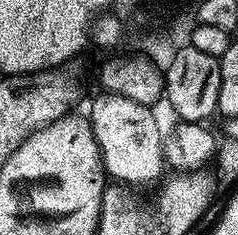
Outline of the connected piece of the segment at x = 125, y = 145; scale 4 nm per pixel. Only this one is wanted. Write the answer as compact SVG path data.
M103 93L90 104L88 119L90 128L94 131L94 140L98 144L98 150L102 155L103 169L111 179L123 180L126 184L150 184L165 169L163 158L164 130L161 129L154 110L149 106L132 99L124 98L114 93Z

